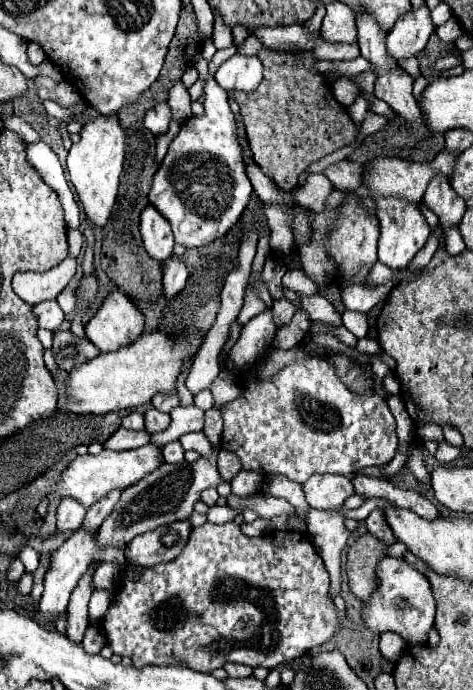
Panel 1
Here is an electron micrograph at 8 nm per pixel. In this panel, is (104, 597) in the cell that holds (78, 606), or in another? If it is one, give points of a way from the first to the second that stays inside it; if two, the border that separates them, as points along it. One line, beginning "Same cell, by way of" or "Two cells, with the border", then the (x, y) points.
Two cells, with the border (91, 625), (88, 620), (88, 610), (89, 601), (91, 595), (93, 594), (93, 591)

